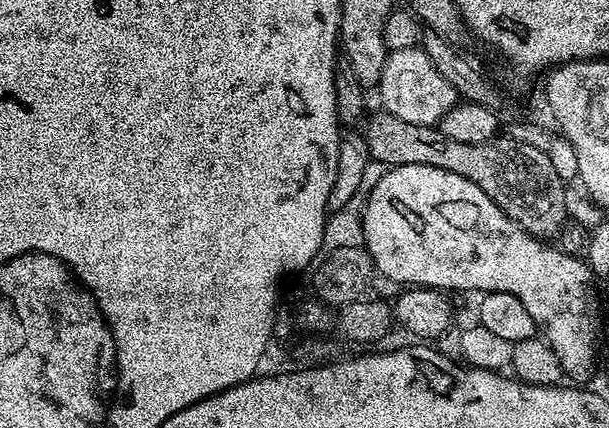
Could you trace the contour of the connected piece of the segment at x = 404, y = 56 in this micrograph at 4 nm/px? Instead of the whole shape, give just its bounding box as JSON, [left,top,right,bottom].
[377,45,457,125]

